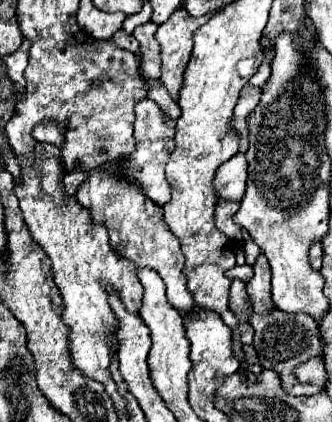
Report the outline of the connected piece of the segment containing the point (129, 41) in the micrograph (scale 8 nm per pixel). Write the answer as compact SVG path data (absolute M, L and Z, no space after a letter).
M119 30L113 35L111 40L113 40L119 48L132 52L137 57L139 62L140 46L137 40L135 40L132 36L128 36L126 32Z

